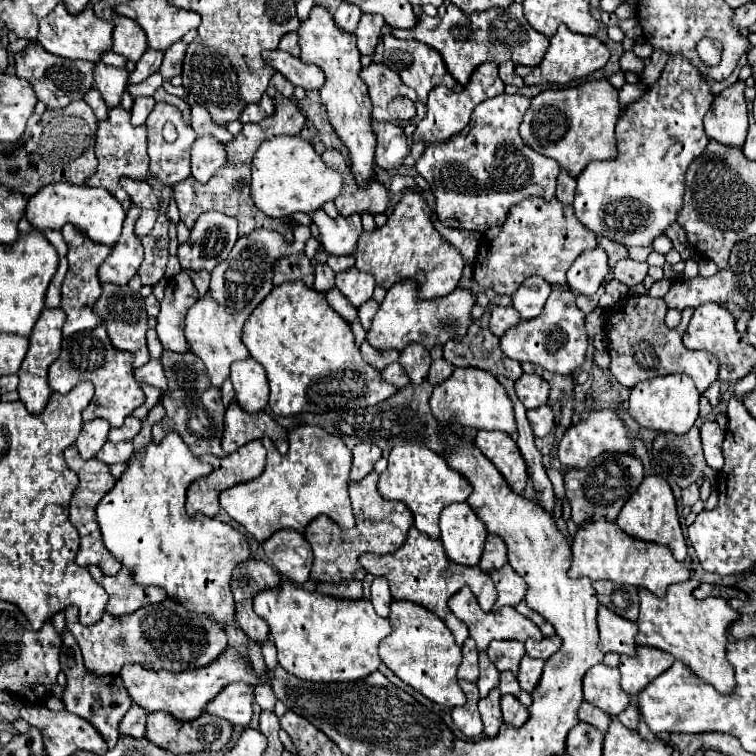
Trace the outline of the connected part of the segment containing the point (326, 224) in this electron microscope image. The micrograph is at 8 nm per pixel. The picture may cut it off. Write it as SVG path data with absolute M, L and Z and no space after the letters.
M323 209L311 215L313 223L321 231L321 243L329 255L351 255L355 251L357 239L363 233L361 215L335 217L331 219Z

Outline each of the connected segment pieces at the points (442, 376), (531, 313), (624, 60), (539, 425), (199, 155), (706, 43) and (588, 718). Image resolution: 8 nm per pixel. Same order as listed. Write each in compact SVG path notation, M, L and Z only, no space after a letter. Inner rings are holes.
M437 359L437 361L433 361L433 365L431 365L431 369L429 369L427 381L435 387L435 385L439 385L441 381L449 379L451 373L453 373L453 365L447 363L445 359Z
M529 277L523 281L521 289L513 295L513 307L519 311L521 319L535 319L551 293L551 285L541 277Z
M625 51L619 61L621 61L619 67L621 67L623 71L627 71L627 69L629 69L629 71L635 71L635 73L641 73L641 71L643 71L644 63L641 63L641 59L639 59L633 51Z
M541 405L537 409L529 409L527 411L531 429L535 437L545 437L553 427L555 427L555 419L553 419L553 411L549 405Z
M211 135L197 137L191 147L191 175L199 183L207 183L227 163L225 145Z
M701 39L697 51L705 65L717 65L721 59L721 43L715 39Z
M583 701L583 703L581 703L581 707L579 707L579 719L581 719L581 721L585 721L585 723L589 723L589 725L591 725L591 727L595 727L597 731L601 731L603 735L607 733L609 723L611 723L611 717L609 717L607 713L603 713L601 709L597 709L597 707L589 705L587 701Z

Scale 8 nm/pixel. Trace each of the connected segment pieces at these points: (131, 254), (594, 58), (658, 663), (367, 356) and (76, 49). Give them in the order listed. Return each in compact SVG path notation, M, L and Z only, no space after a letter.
M135 205L127 211L125 223L123 223L123 233L121 233L117 245L113 247L111 255L99 267L101 283L127 285L129 279L137 273L139 265L143 263L143 245L133 233L133 225L139 215L141 215L141 209Z
M559 25L559 31L549 39L549 49L541 61L541 65L529 69L525 65L517 65L515 73L525 81L525 85L537 85L537 83L569 83L579 77L587 77L593 71L601 69L609 61L609 49L591 35L579 35L569 31L565 25Z
M637 645L637 653L633 657L621 655L619 671L621 671L621 687L627 693L639 693L647 683L651 683L655 677L659 677L663 671L667 671L673 665L673 657L669 653L661 653L653 647Z
M367 341L361 345L361 355L363 355L363 359L365 359L371 367L375 367L375 369L379 369L379 371L383 371L389 363L393 363L393 361L399 359L399 351L395 351L395 349L377 351L377 349L373 349Z
M59 3L45 19L41 19L37 41L51 55L59 55L59 57L67 57L67 59L83 59L83 61L97 63L103 53L111 51L111 45L113 45L111 33L113 33L113 23L97 19L91 7L87 7L79 15L69 15L65 5Z

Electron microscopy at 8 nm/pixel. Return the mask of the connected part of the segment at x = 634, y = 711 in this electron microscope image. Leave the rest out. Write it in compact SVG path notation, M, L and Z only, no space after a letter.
M629 705L629 707L619 715L619 721L621 721L627 729L631 729L631 731L637 731L639 719L641 719L641 715L639 715L639 709L637 709L635 705Z

